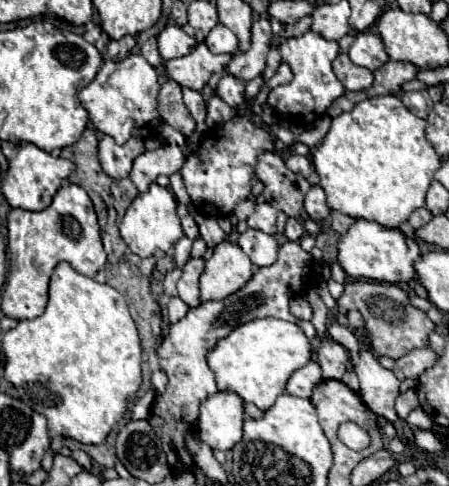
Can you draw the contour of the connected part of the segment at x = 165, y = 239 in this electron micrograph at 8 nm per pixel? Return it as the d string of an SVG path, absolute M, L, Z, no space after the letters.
M153 183L147 193L137 195L125 213L125 217L119 225L119 231L121 231L121 239L127 243L127 247L139 257L151 257L157 251L167 253L183 237L181 221L177 219L177 201L171 195L171 191Z

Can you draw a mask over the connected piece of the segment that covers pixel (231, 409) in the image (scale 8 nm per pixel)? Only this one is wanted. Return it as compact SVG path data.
M217 391L199 407L197 435L211 449L231 451L241 441L243 399L233 391Z

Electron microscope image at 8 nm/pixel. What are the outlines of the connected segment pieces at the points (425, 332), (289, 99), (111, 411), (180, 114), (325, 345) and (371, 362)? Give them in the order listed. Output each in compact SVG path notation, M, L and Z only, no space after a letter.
M351 281L345 285L345 293L337 301L339 311L347 313L349 309L357 309L363 315L365 331L375 355L387 355L391 359L399 359L417 347L429 347L429 333L433 333L433 321L419 309L415 309L409 301L409 295L393 285L379 281Z
M307 31L299 37L289 37L281 43L281 57L285 63L289 63L293 71L293 79L287 85L271 89L267 97L267 103L275 109L281 121L287 121L289 125L309 127L327 111L327 107L337 97L345 93L345 87L331 69L331 63L337 57L337 53L339 53L337 41L327 41L315 31Z
M69 263L57 265L51 275L45 313L33 321L19 321L15 329L9 329L3 335L1 349L7 357L5 379L13 383L19 399L47 417L51 433L87 445L99 445L107 439L109 431L123 419L129 401L135 399L135 393L143 383L141 343L125 297L117 289L77 273Z
M169 79L161 87L157 101L159 101L159 115L165 123L175 127L183 135L191 135L195 131L197 123L187 111L185 103L181 103L181 87L173 79Z
M321 339L321 345L317 349L317 359L323 369L323 379L341 381L349 365L349 353L339 343L335 343L333 339Z
M361 351L355 373L359 377L359 393L367 407L385 421L395 423L399 419L395 413L395 399L401 383L393 371L381 367L371 351Z

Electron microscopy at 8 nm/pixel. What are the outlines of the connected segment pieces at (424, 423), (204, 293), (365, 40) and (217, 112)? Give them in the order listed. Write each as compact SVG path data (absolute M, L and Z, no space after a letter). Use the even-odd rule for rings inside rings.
M421 409L411 411L411 413L407 415L405 423L407 423L409 427L419 427L419 429L431 429L431 427L433 427L433 419L429 419L429 415L425 415L425 411L421 411Z
M221 241L201 275L201 299L217 301L239 291L253 277L253 263L243 249L231 241Z
M369 31L357 33L355 43L349 49L349 57L355 65L365 67L369 71L375 71L377 67L381 67L383 63L389 61L389 55L385 53L383 41Z
M213 95L213 99L207 105L207 119L205 119L205 123L209 127L215 127L215 125L221 125L221 123L233 119L233 115L235 115L235 109L229 107L221 97Z

